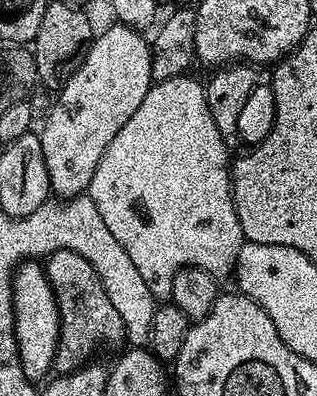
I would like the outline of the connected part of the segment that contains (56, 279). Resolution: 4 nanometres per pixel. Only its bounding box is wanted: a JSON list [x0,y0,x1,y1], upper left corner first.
[43,249,125,375]

